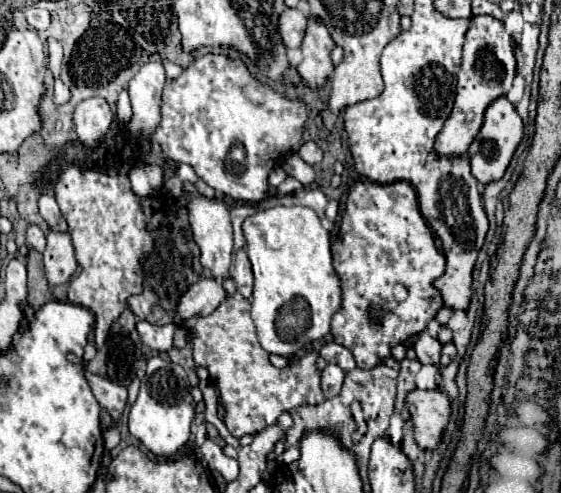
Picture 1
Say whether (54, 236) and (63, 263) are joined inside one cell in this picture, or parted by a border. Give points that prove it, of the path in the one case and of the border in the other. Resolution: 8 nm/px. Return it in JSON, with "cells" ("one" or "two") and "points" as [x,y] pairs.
{"cells":"one","points":[[61,248]]}

